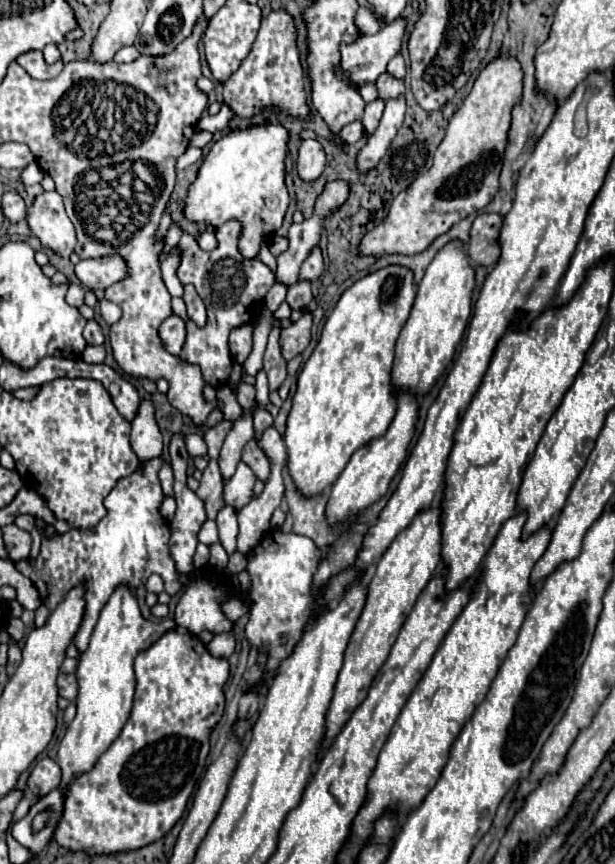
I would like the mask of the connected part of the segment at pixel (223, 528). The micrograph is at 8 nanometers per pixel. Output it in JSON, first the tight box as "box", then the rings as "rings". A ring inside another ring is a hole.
{"box":[216,505,238,555],"rings":[[[224,505],[216,515],[216,525],[222,547],[226,549],[228,555],[232,555],[236,551],[236,535],[238,535],[238,519],[234,507]]]}

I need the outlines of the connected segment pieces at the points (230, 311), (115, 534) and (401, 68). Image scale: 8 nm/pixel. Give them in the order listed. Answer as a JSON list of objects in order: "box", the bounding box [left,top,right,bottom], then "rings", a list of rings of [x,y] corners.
[{"box":[176,219,274,387],"rings":[[[236,219],[226,221],[216,229],[218,247],[214,251],[200,251],[200,247],[188,247],[180,255],[180,263],[176,269],[178,281],[182,285],[194,285],[198,295],[204,299],[208,307],[208,323],[206,327],[198,327],[188,319],[186,313],[178,313],[186,321],[186,343],[180,351],[180,359],[202,369],[202,377],[208,385],[218,387],[228,381],[232,371],[232,357],[228,351],[228,335],[232,329],[256,321],[260,315],[262,299],[268,289],[274,285],[274,273],[260,259],[246,259],[238,251],[238,235],[242,233],[242,223]]]},{"box":[14,459,184,653],"rings":[[[152,459],[142,469],[136,469],[132,475],[120,479],[110,495],[104,499],[106,515],[92,529],[72,529],[68,533],[54,533],[52,537],[48,537],[46,523],[42,519],[36,519],[36,527],[42,533],[40,555],[36,559],[22,559],[14,563],[16,569],[22,575],[30,577],[30,581],[36,585],[48,611],[54,611],[70,589],[78,585],[86,587],[86,615],[82,617],[82,627],[78,627],[78,635],[74,635],[74,645],[78,653],[84,653],[84,649],[88,647],[90,633],[98,621],[98,615],[116,587],[126,585],[130,589],[136,589],[144,585],[152,573],[158,573],[164,579],[164,591],[170,597],[178,595],[184,587],[168,551],[170,525],[166,519],[162,519],[158,511],[164,499],[158,481],[158,471],[162,463],[162,459]]]},{"box":[386,55,406,79],"rings":[[[396,55],[396,57],[388,63],[386,71],[388,71],[392,77],[396,77],[396,79],[404,79],[404,77],[406,77],[406,63],[404,63],[402,55]]]}]

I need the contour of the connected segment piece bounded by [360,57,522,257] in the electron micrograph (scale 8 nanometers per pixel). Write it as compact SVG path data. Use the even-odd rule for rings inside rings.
M496 57L476 79L470 95L448 123L446 135L438 145L432 167L404 189L390 205L386 219L362 239L362 255L424 251L438 235L446 233L464 217L480 211L498 191L502 155L508 143L512 107L522 95L522 69L514 57Z

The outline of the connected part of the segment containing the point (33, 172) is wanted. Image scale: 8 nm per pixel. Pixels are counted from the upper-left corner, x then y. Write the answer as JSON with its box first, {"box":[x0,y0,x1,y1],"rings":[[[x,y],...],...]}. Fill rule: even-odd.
{"box":[18,163,44,187],"rings":[[[30,163],[30,165],[26,165],[26,167],[22,169],[22,173],[20,173],[18,179],[28,187],[28,185],[36,185],[36,183],[40,183],[42,177],[44,177],[42,169],[40,169],[36,163]]]}

